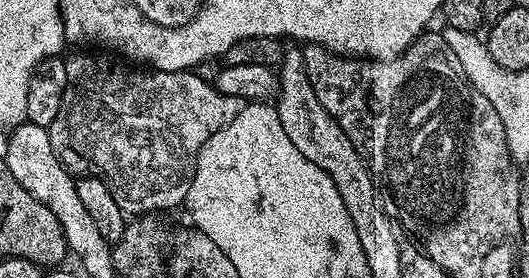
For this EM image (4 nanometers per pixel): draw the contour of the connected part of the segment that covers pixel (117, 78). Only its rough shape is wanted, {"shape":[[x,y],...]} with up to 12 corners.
{"shape":[[74,53],[48,126],[127,215],[179,208],[240,115],[196,71]]}

